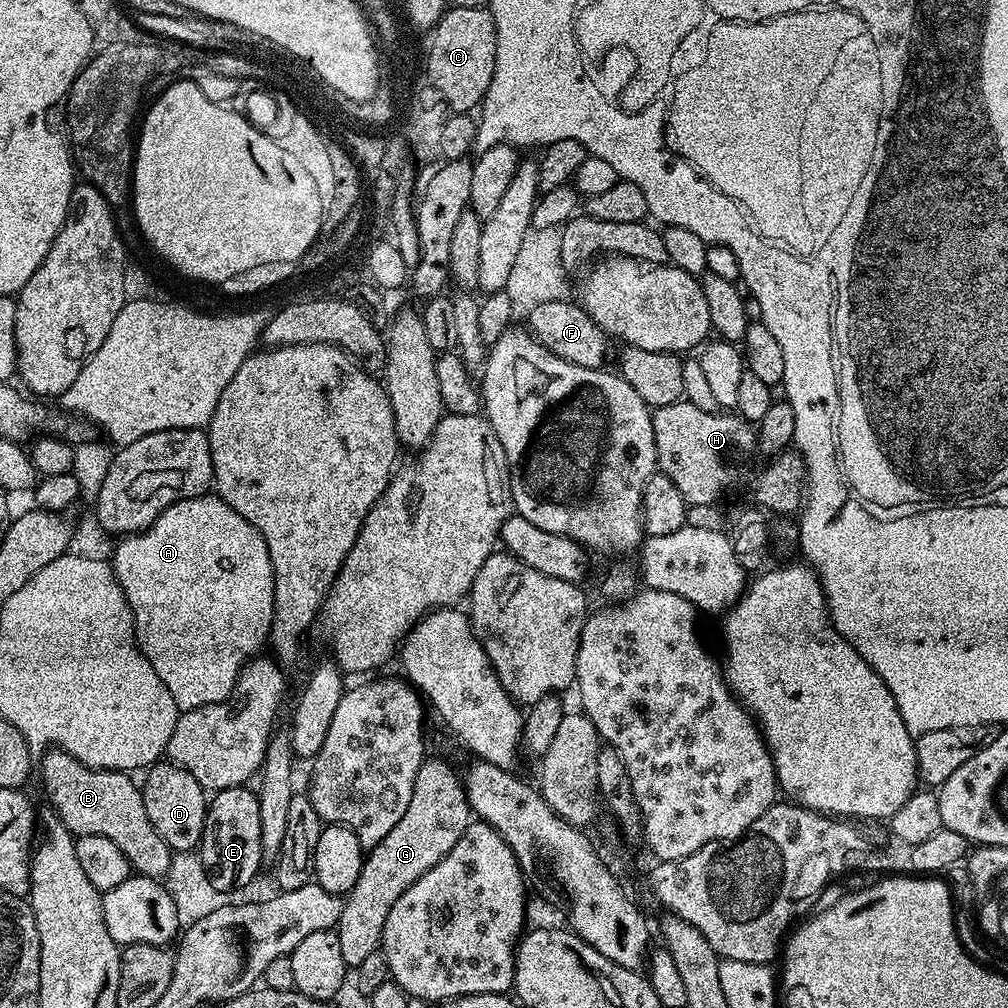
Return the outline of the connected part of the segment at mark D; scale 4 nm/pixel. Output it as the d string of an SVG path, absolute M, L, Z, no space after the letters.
M157 762L147 769L148 777L142 780L144 805L154 830L172 849L173 853L188 852L199 849L200 839L204 833L204 823L208 813L209 797L206 789L184 768L171 762Z

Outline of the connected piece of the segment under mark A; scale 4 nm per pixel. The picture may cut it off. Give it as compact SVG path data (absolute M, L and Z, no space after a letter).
M215 494L195 496L189 500L176 500L165 510L151 526L142 532L123 537L119 541L116 553L110 556L112 569L116 572L118 582L128 599L132 617L136 623L136 643L140 645L140 653L154 666L154 674L162 678L166 690L170 690L170 698L181 710L201 708L211 704L223 704L236 686L236 679L244 665L257 655L260 647L269 643L274 618L274 570L270 562L270 550L266 550L266 542L262 534L253 524L246 522L242 514L238 514L224 500Z

